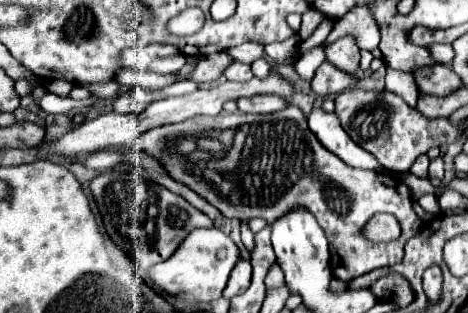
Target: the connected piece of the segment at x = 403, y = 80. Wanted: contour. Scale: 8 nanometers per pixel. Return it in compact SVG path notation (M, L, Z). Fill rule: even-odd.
M386 67L386 89L402 95L410 103L410 107L416 107L418 87L416 87L410 71L398 71L392 67Z

